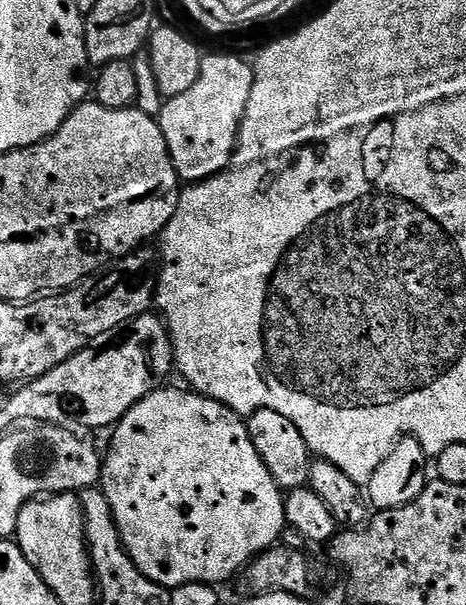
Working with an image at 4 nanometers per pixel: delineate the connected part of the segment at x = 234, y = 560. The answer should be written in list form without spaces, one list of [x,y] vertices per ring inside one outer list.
[[[161,386],[153,389],[144,399],[140,399],[120,418],[111,432],[112,444],[108,447],[108,455],[103,456],[100,469],[99,486],[106,493],[106,501],[110,501],[110,507],[114,513],[116,528],[120,539],[124,542],[126,553],[138,565],[138,569],[150,581],[166,588],[186,585],[187,583],[211,583],[221,585],[227,579],[232,579],[241,574],[244,568],[258,555],[264,554],[277,542],[276,539],[283,531],[286,531],[286,520],[284,517],[285,492],[276,484],[270,469],[262,461],[258,449],[254,449],[254,441],[250,441],[248,424],[241,416],[232,411],[226,405],[214,401],[205,395],[198,395],[195,391],[188,389],[179,391],[176,387]]]

